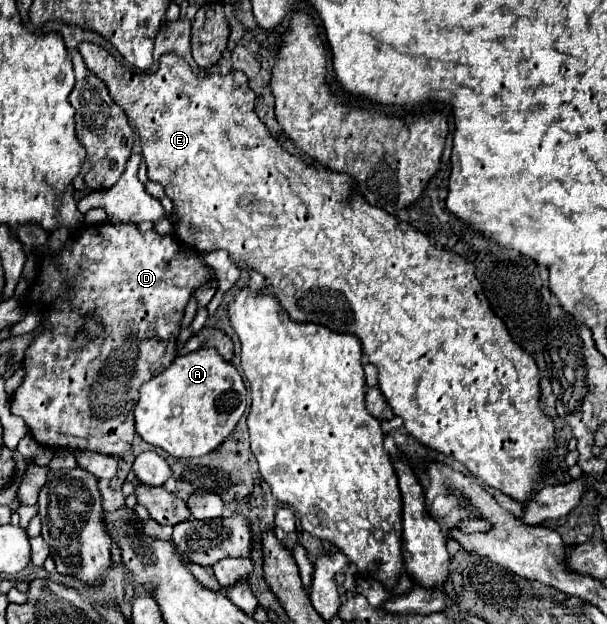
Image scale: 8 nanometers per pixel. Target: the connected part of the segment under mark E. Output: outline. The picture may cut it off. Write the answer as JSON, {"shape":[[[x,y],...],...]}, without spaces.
{"shape":[[[81,42],[79,54],[87,68],[97,74],[109,88],[109,94],[113,96],[113,102],[119,104],[125,114],[131,118],[133,126],[137,128],[139,142],[141,142],[141,154],[147,164],[147,178],[153,182],[159,182],[165,188],[165,194],[171,198],[173,208],[179,214],[179,226],[177,226],[177,238],[187,244],[189,248],[197,252],[211,252],[217,248],[223,248],[229,252],[233,262],[245,262],[247,268],[257,270],[267,280],[271,280],[271,292],[277,296],[281,306],[289,312],[293,320],[299,322],[315,322],[323,324],[331,330],[341,330],[347,334],[353,334],[361,340],[363,354],[367,356],[367,362],[377,368],[377,386],[381,394],[385,396],[387,404],[395,412],[395,416],[403,418],[405,430],[419,440],[423,446],[437,450],[449,458],[455,458],[461,462],[471,474],[481,478],[487,486],[501,490],[503,494],[511,496],[513,500],[525,502],[529,498],[531,488],[539,482],[541,476],[541,462],[547,452],[555,448],[553,444],[553,422],[549,416],[543,414],[539,408],[539,370],[529,352],[525,352],[521,346],[513,342],[509,336],[505,324],[501,318],[497,318],[483,294],[481,284],[475,278],[475,266],[461,258],[459,254],[451,250],[437,250],[429,244],[425,244],[425,234],[415,230],[411,224],[397,220],[393,214],[371,206],[357,188],[353,188],[353,178],[345,176],[341,172],[329,172],[327,168],[315,168],[307,164],[301,158],[295,158],[287,150],[281,148],[281,144],[269,134],[267,126],[257,118],[255,114],[255,94],[247,84],[247,76],[243,72],[229,72],[225,76],[221,74],[209,74],[199,76],[191,70],[191,66],[179,58],[177,54],[163,54],[161,64],[155,72],[139,72],[129,69],[118,62],[105,48],[93,42]]]}

